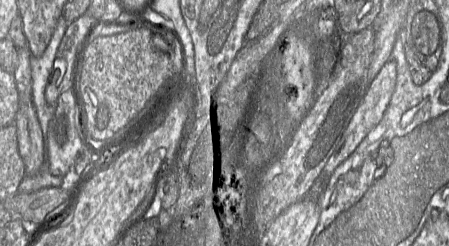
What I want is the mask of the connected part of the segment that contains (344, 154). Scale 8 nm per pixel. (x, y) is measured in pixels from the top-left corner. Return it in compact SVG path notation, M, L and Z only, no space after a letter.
M390 58L368 85L342 136L341 147L331 155L325 165L323 173L327 176L332 175L381 121L396 86L396 74L396 63Z

